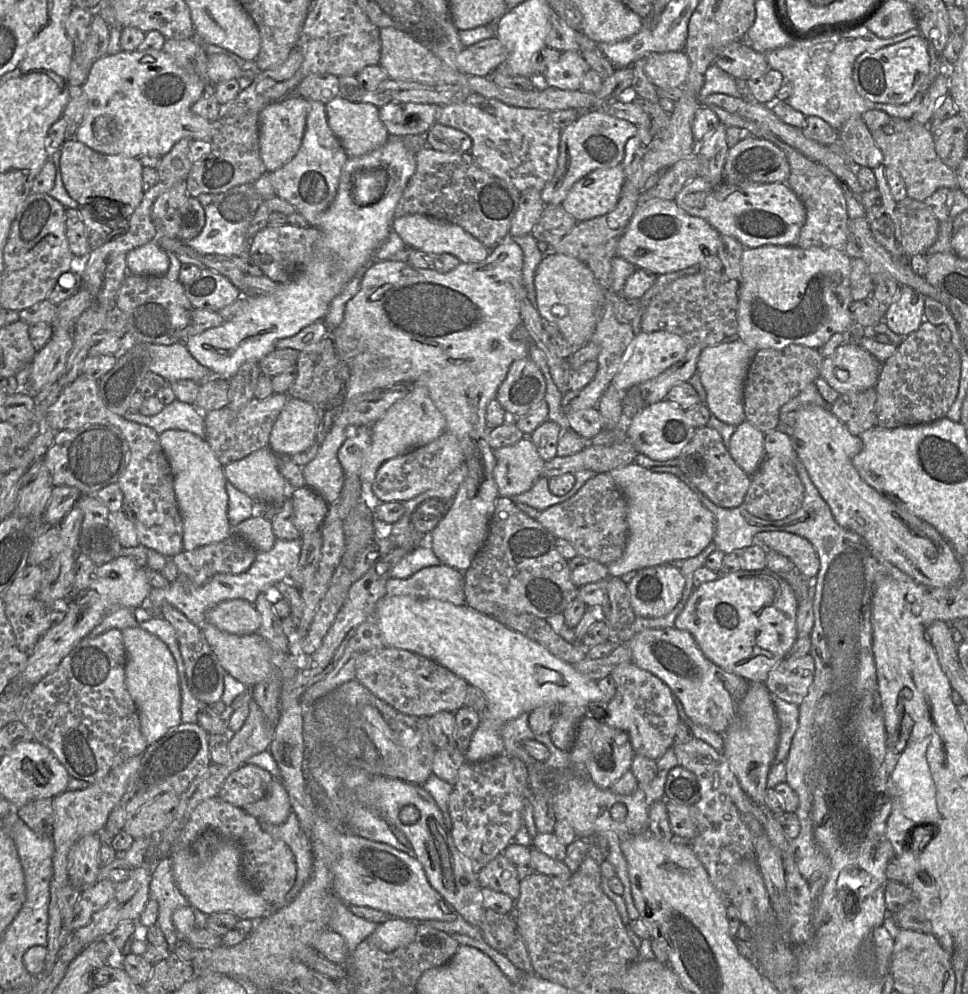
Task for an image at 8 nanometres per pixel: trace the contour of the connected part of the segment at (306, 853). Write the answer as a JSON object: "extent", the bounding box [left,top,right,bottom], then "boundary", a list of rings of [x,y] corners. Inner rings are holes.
{"extent":[259,811,313,910],"boundary":[[[294,811],[290,812],[287,820],[281,825],[273,825],[265,820],[259,820],[265,832],[274,838],[281,839],[290,848],[296,864],[296,879],[293,886],[282,903],[274,908],[276,910],[293,902],[308,882],[313,865],[312,844]]]}

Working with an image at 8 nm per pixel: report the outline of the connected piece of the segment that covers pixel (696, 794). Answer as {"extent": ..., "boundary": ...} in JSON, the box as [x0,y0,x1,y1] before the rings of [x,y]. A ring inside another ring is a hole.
{"extent":[664,765,700,805],"boundary":[[[681,765],[669,771],[664,793],[664,799],[679,805],[695,805],[700,799],[700,787],[696,776]]]}

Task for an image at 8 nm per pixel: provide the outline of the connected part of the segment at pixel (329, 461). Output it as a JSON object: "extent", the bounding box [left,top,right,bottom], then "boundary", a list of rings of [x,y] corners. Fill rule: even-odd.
{"extent":[303,424,350,505],"boundary":[[[333,424],[315,458],[303,467],[306,486],[320,494],[329,505],[339,500],[343,489],[345,473],[338,452],[350,431],[349,427]]]}

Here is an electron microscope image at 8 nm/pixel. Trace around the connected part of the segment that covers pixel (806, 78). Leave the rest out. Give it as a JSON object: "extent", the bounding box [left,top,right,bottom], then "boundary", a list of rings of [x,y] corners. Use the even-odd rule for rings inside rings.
{"extent":[765,24,924,132],"boundary":[[[864,24],[822,33],[811,38],[790,38],[789,46],[766,52],[765,58],[770,68],[779,71],[791,84],[792,94],[785,102],[806,117],[820,117],[839,132],[850,117],[863,115],[869,110],[881,110],[890,117],[904,120],[909,120],[918,111],[924,92],[918,93],[910,102],[903,105],[873,103],[857,92],[852,76],[854,62],[864,52],[874,52],[915,36],[923,36],[918,28],[892,38],[879,38]]]}

